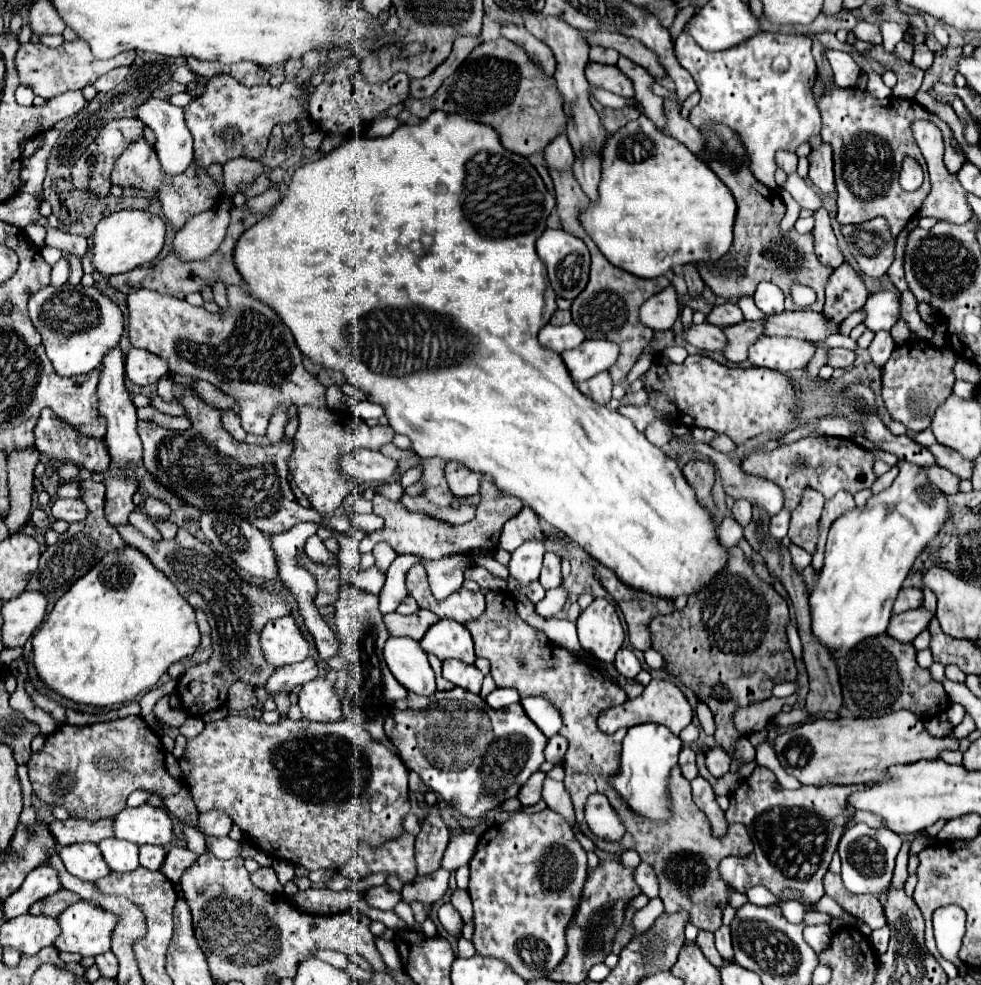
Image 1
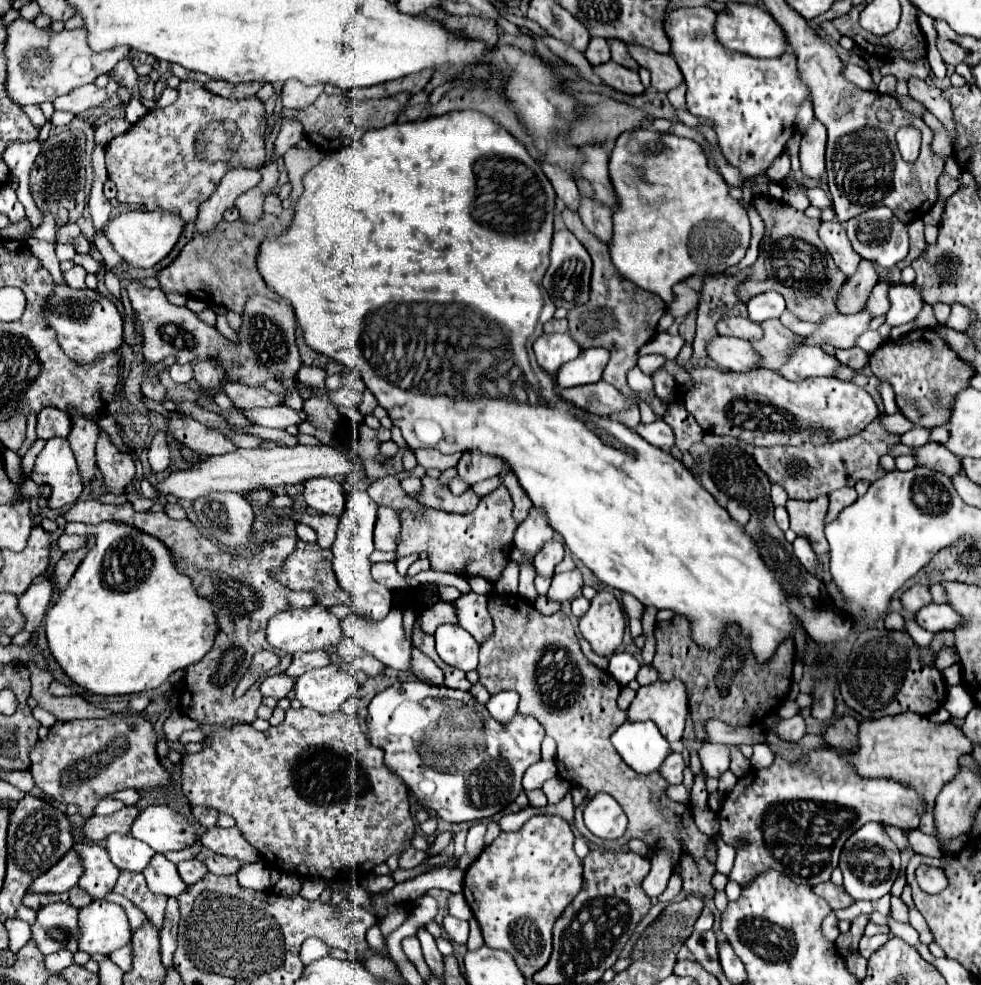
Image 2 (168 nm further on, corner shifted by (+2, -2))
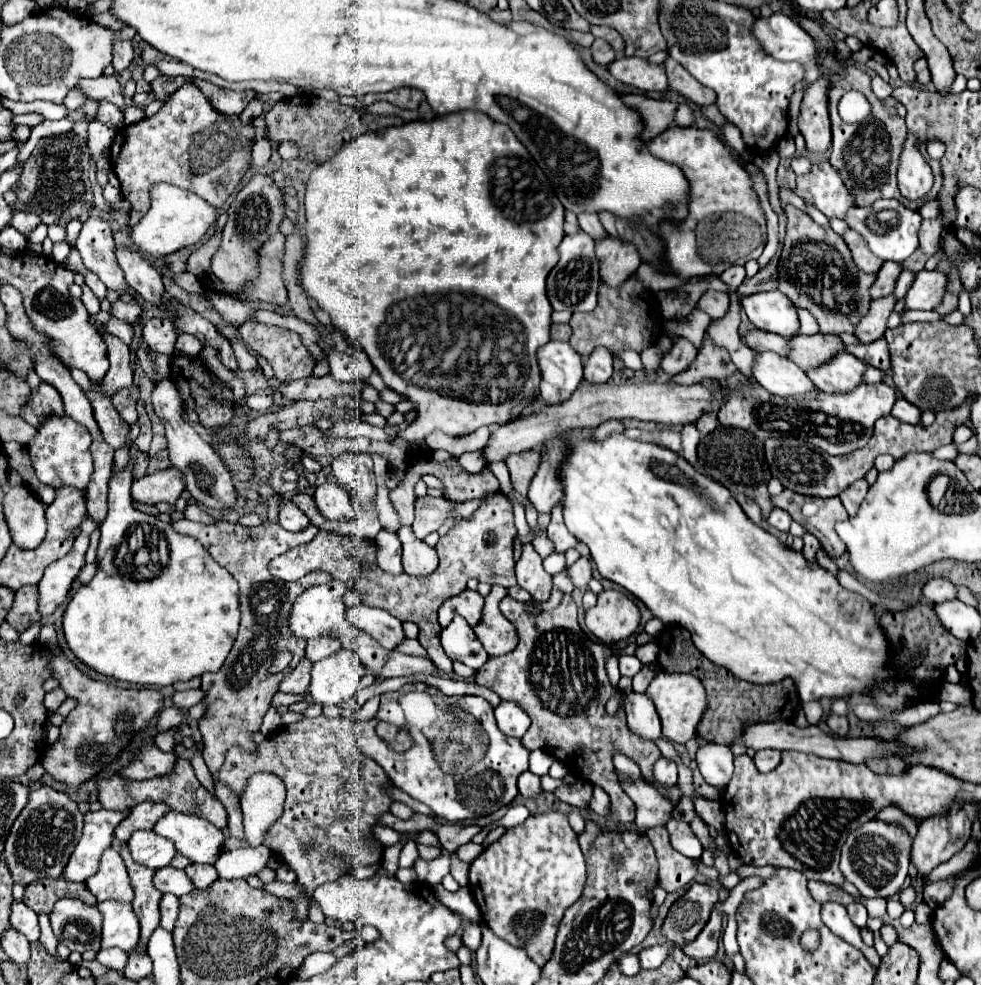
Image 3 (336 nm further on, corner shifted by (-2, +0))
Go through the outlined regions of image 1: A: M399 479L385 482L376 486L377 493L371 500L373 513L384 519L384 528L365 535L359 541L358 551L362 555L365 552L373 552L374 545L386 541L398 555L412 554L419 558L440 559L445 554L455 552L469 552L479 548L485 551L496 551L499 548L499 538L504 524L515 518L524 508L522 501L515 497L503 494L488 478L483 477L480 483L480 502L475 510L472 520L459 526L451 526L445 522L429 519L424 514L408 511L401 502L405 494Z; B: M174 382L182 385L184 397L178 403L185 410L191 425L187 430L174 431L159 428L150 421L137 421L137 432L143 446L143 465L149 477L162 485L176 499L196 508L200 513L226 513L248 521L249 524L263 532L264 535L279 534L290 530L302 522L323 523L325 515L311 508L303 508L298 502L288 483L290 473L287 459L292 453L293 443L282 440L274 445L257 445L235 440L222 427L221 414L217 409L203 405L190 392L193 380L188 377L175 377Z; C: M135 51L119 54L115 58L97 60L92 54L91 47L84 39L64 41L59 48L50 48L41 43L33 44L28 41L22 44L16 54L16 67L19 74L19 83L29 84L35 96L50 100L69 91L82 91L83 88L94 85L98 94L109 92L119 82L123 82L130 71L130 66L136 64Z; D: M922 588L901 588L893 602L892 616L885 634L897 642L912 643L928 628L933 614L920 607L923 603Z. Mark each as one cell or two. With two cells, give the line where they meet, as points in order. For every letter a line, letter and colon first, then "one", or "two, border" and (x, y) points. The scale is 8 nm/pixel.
A: two, border (376, 493), (380, 493), (394, 501), (400, 501)
B: one
C: two, border (129, 66), (127, 64), (112, 68), (102, 74), (93, 84)
D: two, border (919, 607), (905, 611), (892, 615)

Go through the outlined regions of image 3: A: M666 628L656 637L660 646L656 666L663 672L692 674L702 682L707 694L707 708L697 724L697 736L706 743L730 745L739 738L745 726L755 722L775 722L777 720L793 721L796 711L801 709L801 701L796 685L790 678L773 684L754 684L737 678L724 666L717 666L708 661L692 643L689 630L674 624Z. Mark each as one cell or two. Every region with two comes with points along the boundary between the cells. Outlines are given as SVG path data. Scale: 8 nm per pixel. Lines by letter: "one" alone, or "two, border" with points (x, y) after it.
A: one

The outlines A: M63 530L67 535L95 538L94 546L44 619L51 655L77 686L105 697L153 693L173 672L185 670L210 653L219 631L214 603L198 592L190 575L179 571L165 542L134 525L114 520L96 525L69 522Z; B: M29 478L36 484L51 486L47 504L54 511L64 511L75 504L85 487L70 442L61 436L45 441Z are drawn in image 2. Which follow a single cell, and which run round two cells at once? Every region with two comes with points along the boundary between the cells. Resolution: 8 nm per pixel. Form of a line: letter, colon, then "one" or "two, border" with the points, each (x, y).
A: one
B: one

